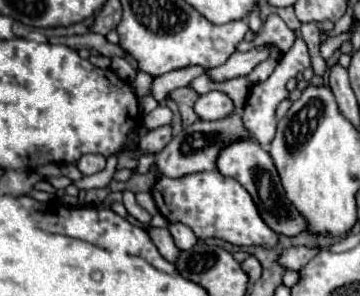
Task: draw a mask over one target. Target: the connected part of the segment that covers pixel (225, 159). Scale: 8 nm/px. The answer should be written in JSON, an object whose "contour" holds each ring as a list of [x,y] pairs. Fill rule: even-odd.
{"contour":[[[242,138],[242,140],[236,140],[236,142],[228,144],[226,148],[222,148],[218,154],[218,160],[216,160],[216,168],[220,174],[236,178],[250,192],[250,196],[254,198],[254,204],[258,206],[260,216],[274,232],[284,234],[284,236],[296,236],[296,234],[304,232],[306,222],[296,212],[296,208],[286,200],[270,154],[254,138]]]}

